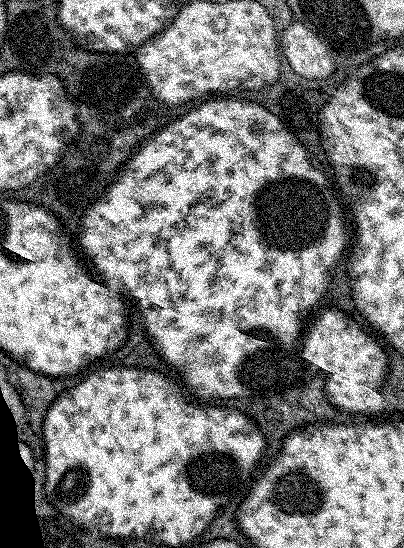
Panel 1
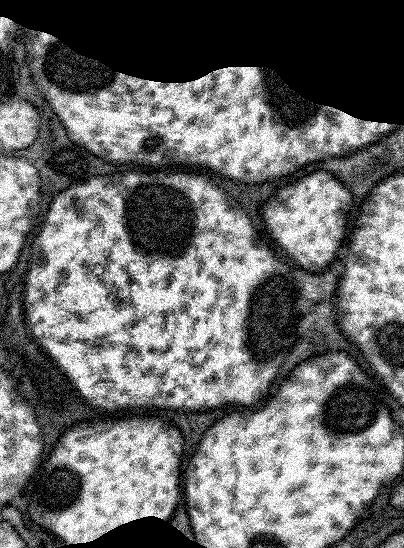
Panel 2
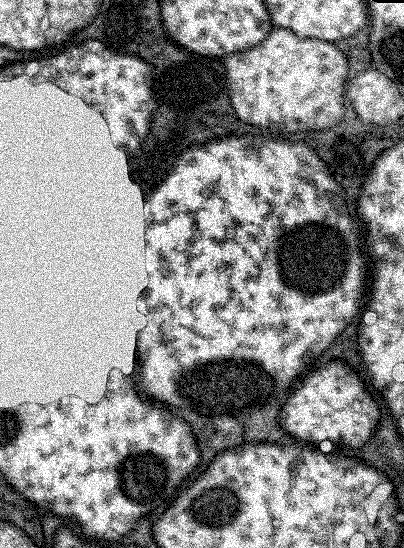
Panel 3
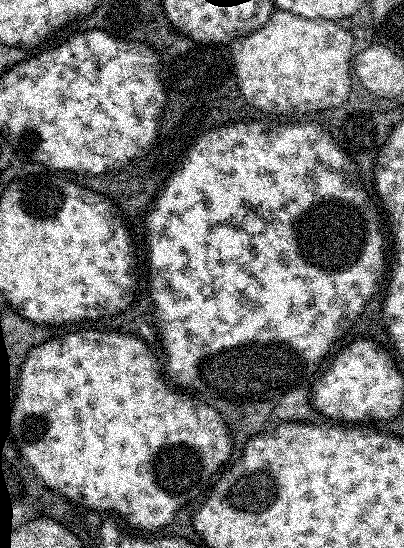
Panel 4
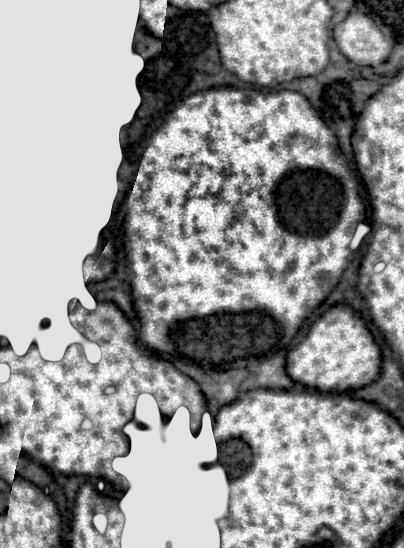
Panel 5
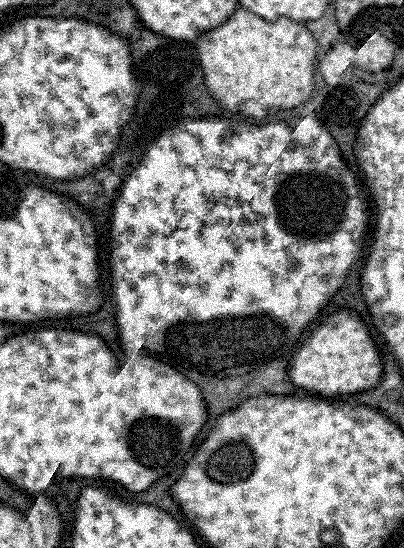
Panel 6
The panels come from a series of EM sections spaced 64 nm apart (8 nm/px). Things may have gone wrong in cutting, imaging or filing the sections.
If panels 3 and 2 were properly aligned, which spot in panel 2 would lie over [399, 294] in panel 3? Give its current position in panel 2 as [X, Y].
[208, 135]

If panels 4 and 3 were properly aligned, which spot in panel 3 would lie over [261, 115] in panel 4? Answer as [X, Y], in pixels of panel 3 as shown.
[253, 129]

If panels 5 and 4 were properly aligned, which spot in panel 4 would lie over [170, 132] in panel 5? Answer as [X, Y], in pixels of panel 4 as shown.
[193, 163]

